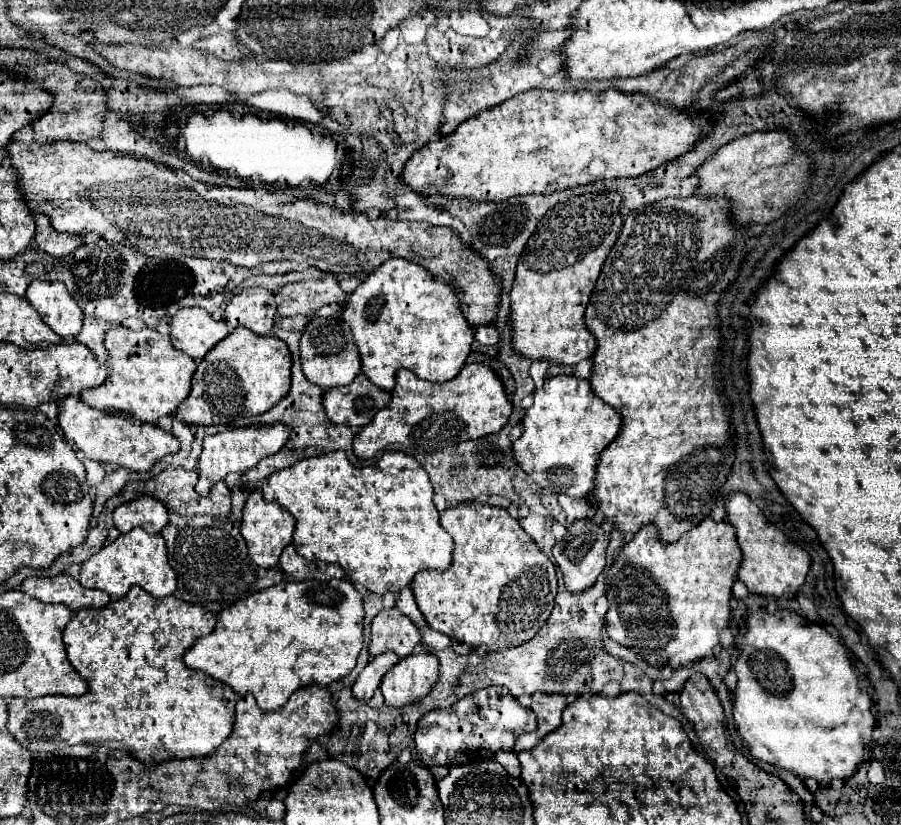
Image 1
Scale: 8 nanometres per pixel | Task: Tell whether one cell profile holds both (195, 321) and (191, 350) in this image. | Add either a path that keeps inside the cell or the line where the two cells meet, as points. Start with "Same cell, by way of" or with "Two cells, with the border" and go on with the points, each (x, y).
Same cell, by way of (189, 333), (189, 345)

